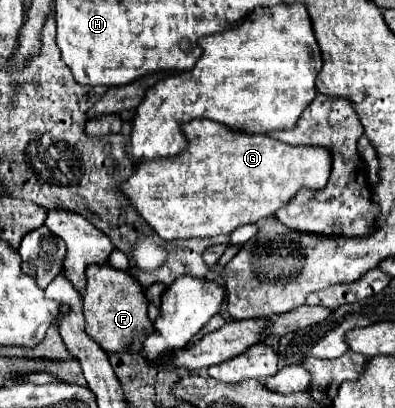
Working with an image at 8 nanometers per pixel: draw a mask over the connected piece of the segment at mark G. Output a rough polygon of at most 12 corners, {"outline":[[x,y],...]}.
{"outline":[[211,119],[121,185],[161,239],[229,235],[325,189],[329,147]]}

